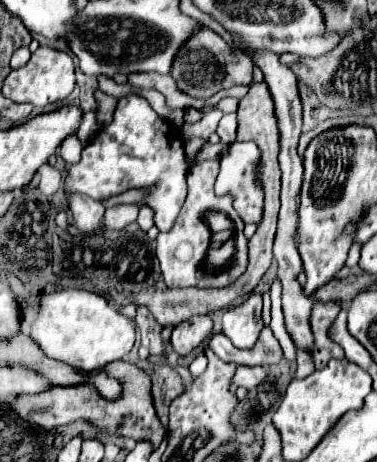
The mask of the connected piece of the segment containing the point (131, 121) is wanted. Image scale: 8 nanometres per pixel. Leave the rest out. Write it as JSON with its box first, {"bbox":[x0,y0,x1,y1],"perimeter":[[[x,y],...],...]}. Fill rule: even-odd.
{"bbox":[65,96,187,230],"perimeter":[[[125,96],[119,100],[113,122],[105,126],[81,152],[79,164],[67,170],[65,190],[87,194],[93,200],[105,200],[127,190],[145,190],[141,204],[153,210],[153,222],[159,230],[173,224],[185,202],[187,160],[183,140],[175,126],[161,120],[141,96]]]}

